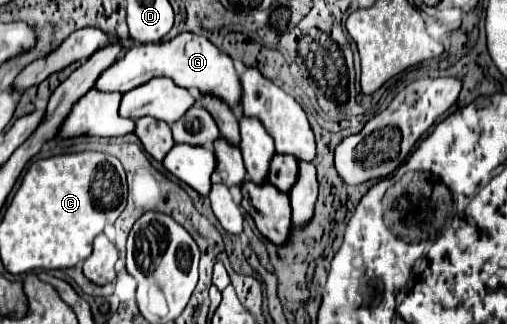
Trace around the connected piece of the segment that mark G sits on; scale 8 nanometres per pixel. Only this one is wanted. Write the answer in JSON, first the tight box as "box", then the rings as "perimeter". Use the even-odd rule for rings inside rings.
{"box":[94,32,240,108],"perimeter":[[[182,32],[176,38],[160,44],[130,46],[120,60],[116,60],[108,70],[104,70],[98,76],[94,90],[124,94],[140,84],[146,84],[154,76],[166,76],[166,78],[172,78],[178,86],[196,88],[202,94],[206,92],[214,94],[224,102],[228,102],[230,108],[236,108],[240,102],[240,78],[232,64],[232,58],[220,54],[218,48],[212,42],[208,42],[208,38],[192,32]]]}

